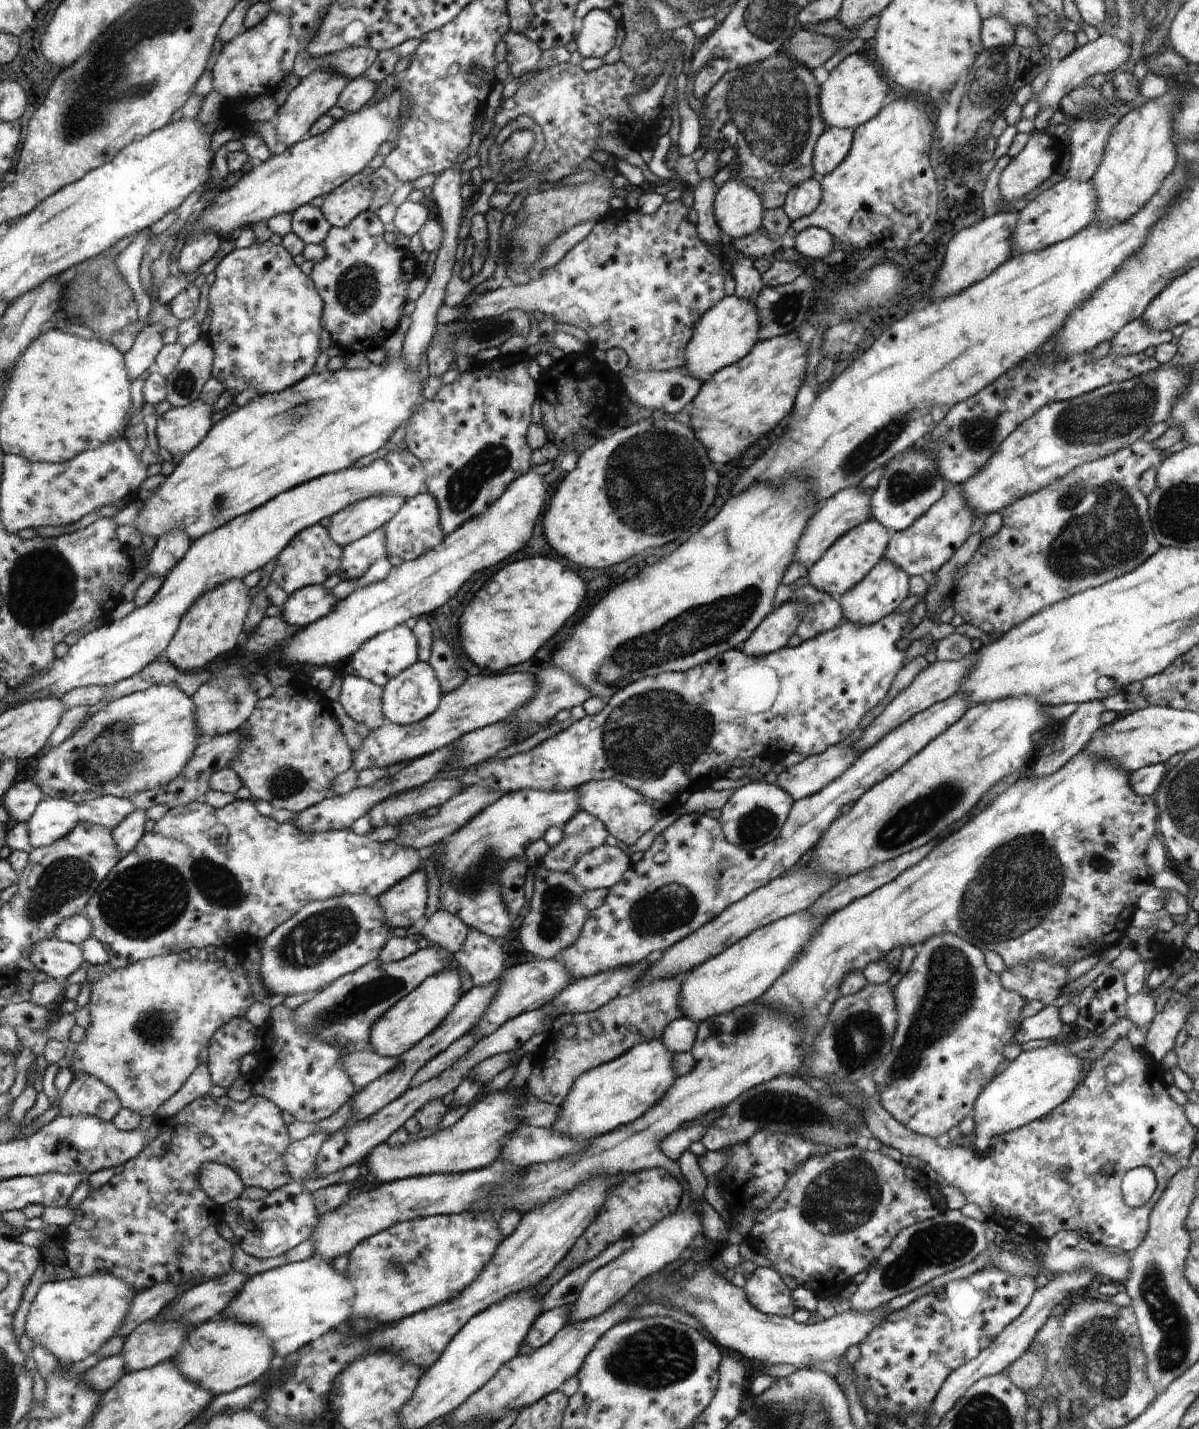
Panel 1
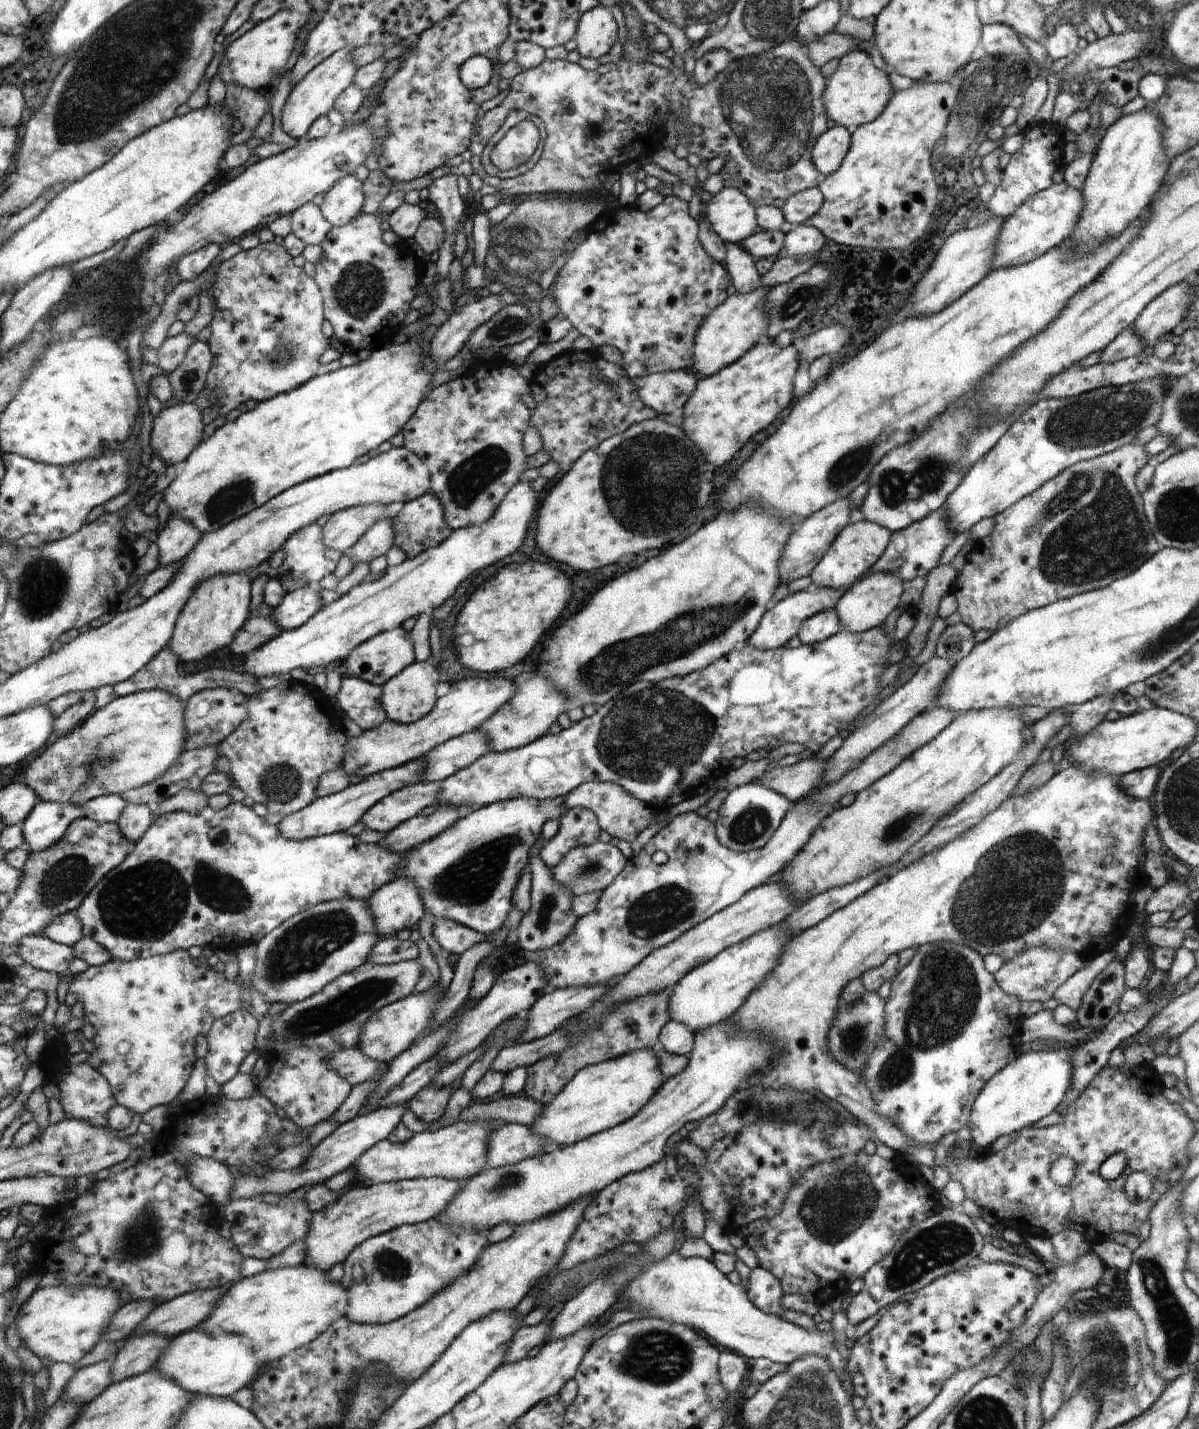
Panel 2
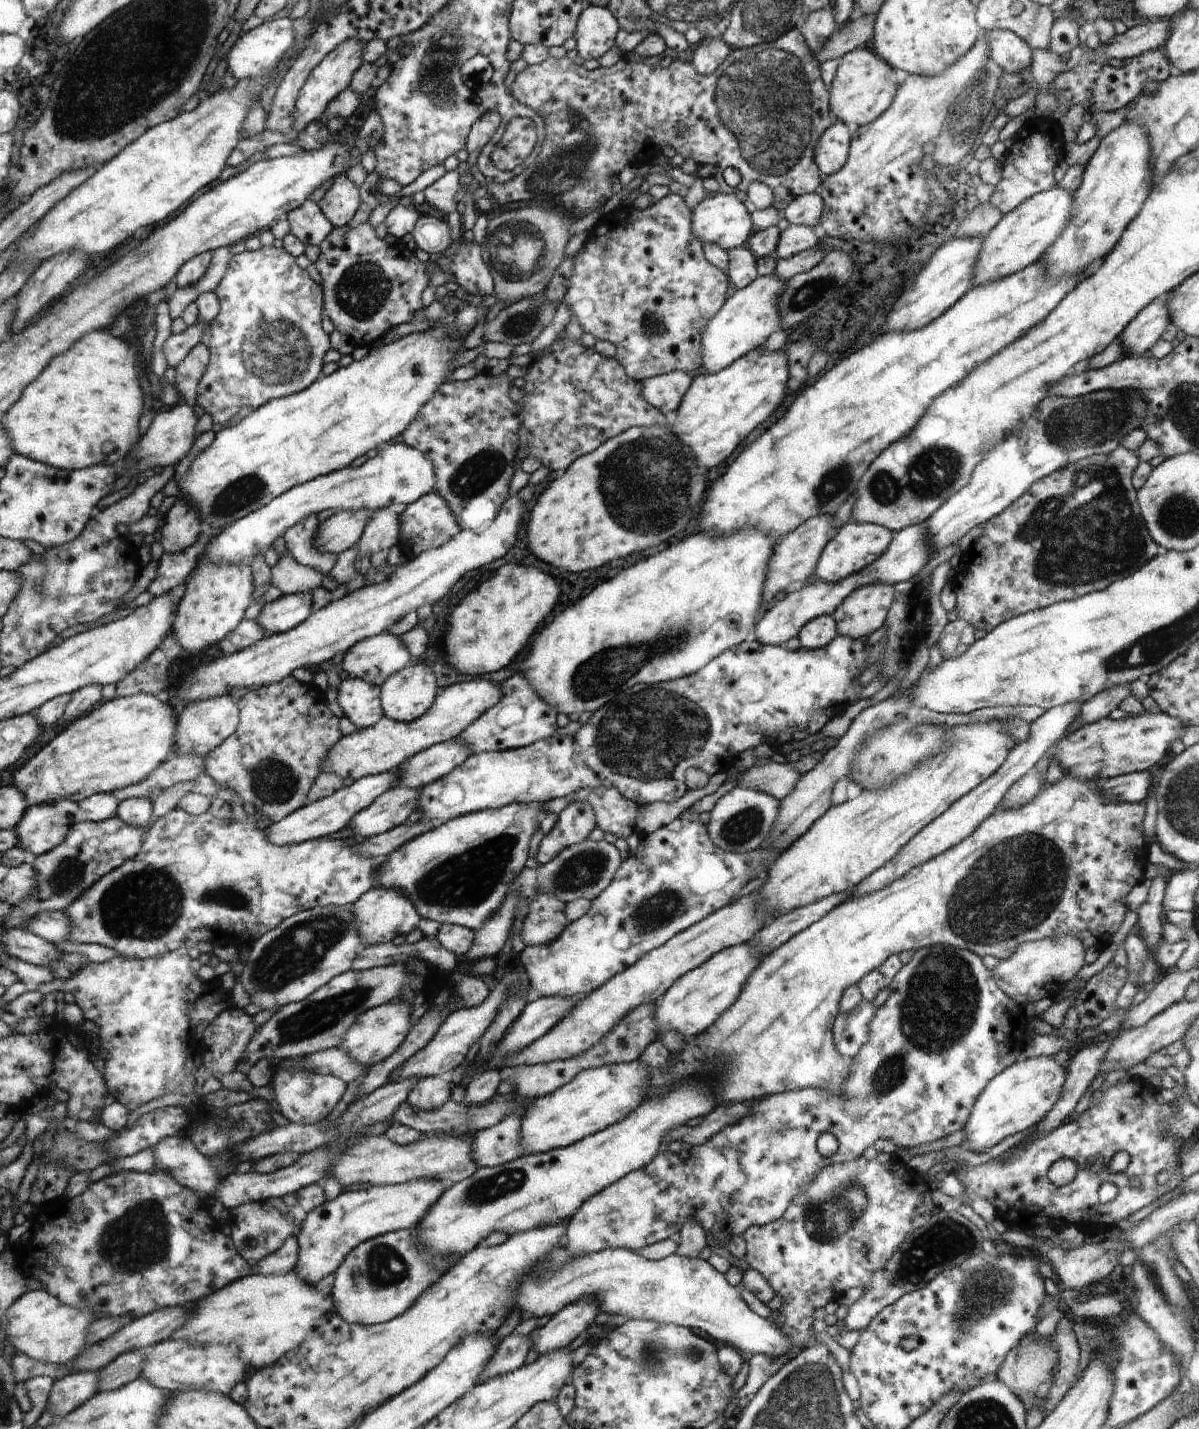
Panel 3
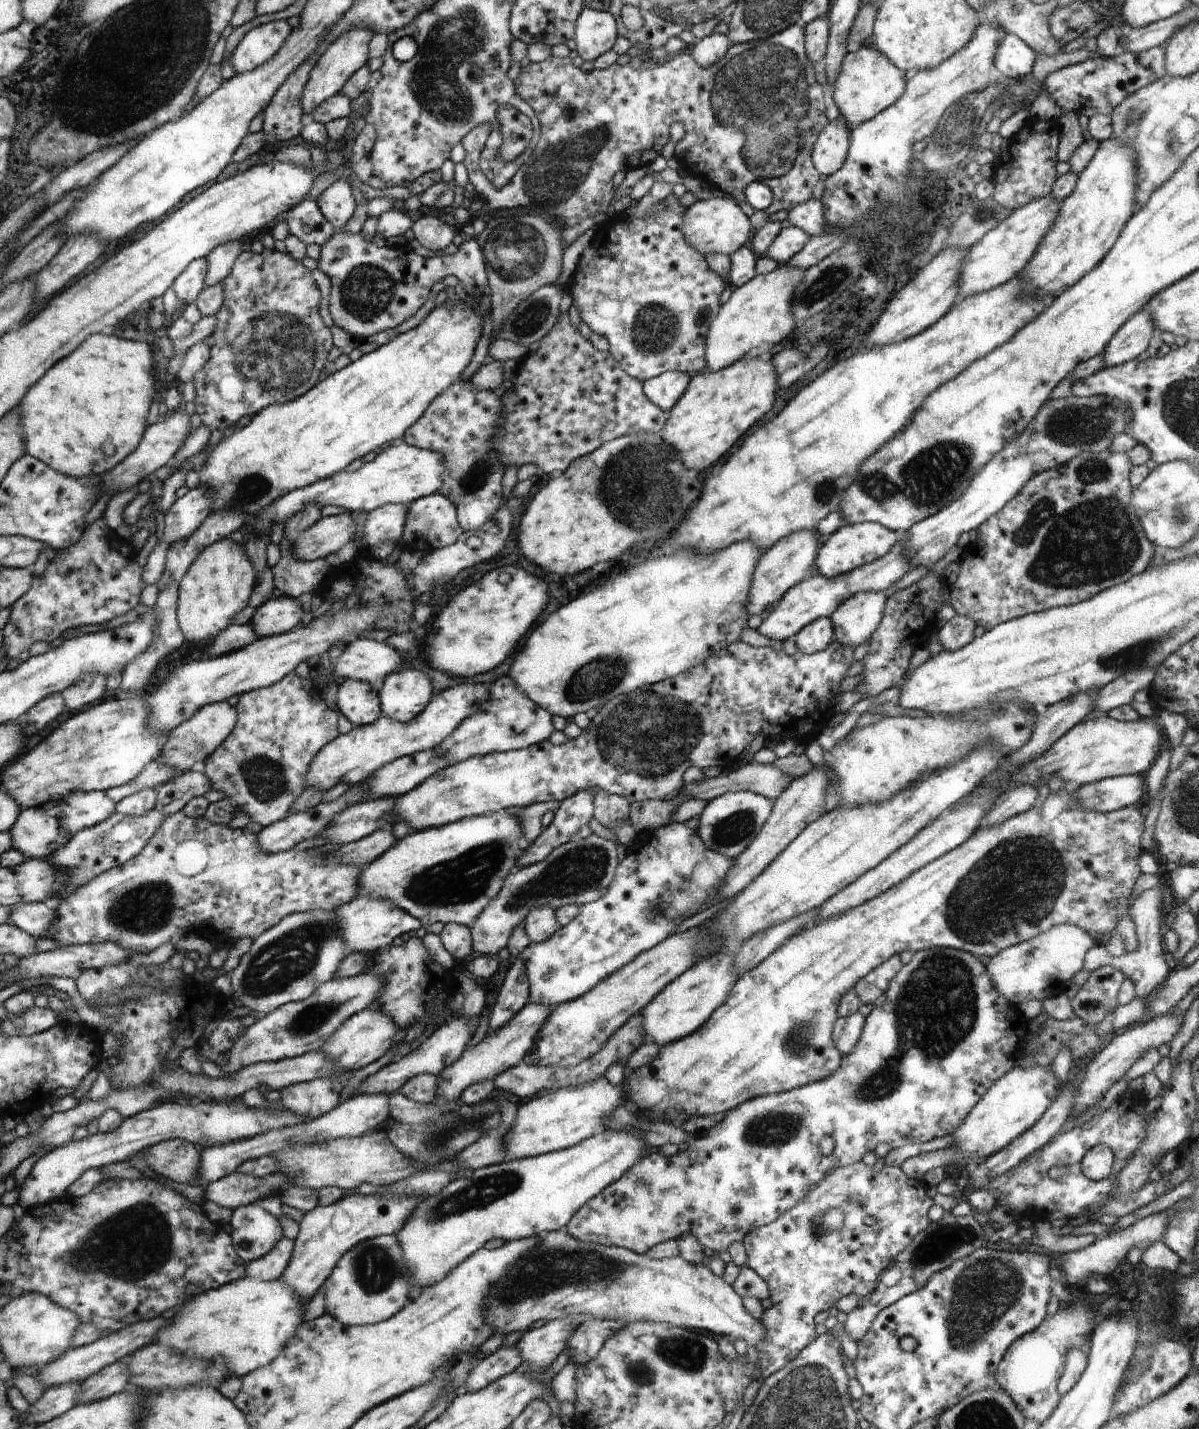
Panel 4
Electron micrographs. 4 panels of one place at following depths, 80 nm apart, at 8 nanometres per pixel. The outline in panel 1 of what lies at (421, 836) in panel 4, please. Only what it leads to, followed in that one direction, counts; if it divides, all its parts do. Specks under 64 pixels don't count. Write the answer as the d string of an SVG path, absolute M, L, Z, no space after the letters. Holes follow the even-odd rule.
M581 789L574 790L526 790L517 792L508 792L498 797L490 806L486 806L480 814L464 824L462 829L454 832L449 837L448 842L440 843L432 850L428 850L424 855L431 853L436 860L437 874L440 879L440 885L433 887L440 890L438 899L440 908L445 912L453 913L458 916L468 926L468 928L478 928L482 934L491 938L510 938L512 927L512 917L509 915L509 908L505 904L504 897L498 886L498 874L502 870L502 864L522 858L526 853L527 847L545 837L549 828L554 826L564 827L576 815L582 811Z

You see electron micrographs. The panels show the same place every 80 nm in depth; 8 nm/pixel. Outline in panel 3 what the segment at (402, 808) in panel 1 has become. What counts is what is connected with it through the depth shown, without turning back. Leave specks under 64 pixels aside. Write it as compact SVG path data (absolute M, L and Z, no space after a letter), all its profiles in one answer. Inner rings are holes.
M394 787L386 789L348 821L350 837L370 838L404 823L416 810L419 789Z

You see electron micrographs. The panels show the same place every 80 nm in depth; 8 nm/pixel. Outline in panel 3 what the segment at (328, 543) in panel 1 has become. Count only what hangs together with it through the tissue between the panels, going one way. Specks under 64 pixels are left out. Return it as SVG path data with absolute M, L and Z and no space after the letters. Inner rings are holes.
M315 514L305 516L300 522L294 524L283 534L285 546L296 562L315 568L324 576L338 559L338 554L323 553L315 546L314 537L318 530L319 521Z

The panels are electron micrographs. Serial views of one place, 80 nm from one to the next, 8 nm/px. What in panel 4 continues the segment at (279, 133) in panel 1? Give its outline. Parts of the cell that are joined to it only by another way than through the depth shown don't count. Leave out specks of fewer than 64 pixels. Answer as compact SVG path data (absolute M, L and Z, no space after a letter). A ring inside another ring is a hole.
M352 27L346 30L337 39L324 49L317 58L313 70L309 74L309 82L305 84L302 100L304 114L313 111L318 105L325 102L331 96L341 92L341 88L361 67L366 66L369 56L369 44L373 40L375 32L370 27Z

